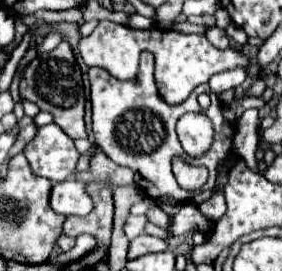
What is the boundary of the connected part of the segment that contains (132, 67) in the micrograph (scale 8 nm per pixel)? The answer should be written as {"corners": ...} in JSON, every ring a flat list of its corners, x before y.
{"corners":[[100,21,98,27,88,37,80,39,80,55,82,55,84,63,88,67,102,67,120,81,136,79,142,51,150,51,154,55,156,85,158,85,160,95,170,105,182,103,196,85,206,83,212,75,216,75,220,71,248,67,248,57,240,49,232,49,232,47,218,49,206,39,206,35,182,35,182,33,164,31,164,29,140,31,140,29,116,25,112,21]]}

